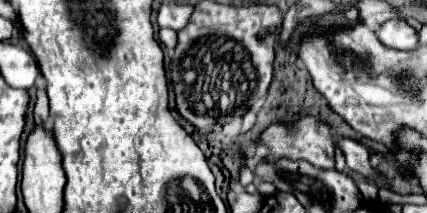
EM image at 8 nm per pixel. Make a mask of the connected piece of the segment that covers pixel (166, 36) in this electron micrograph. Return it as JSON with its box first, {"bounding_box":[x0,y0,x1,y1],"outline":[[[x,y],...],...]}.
{"bounding_box":[158,28,178,50],"outline":[[[162,28],[162,30],[158,32],[158,38],[160,38],[160,42],[162,42],[162,44],[164,44],[168,50],[176,48],[176,42],[178,42],[178,38],[176,38],[176,32],[174,32],[174,30]]]}

